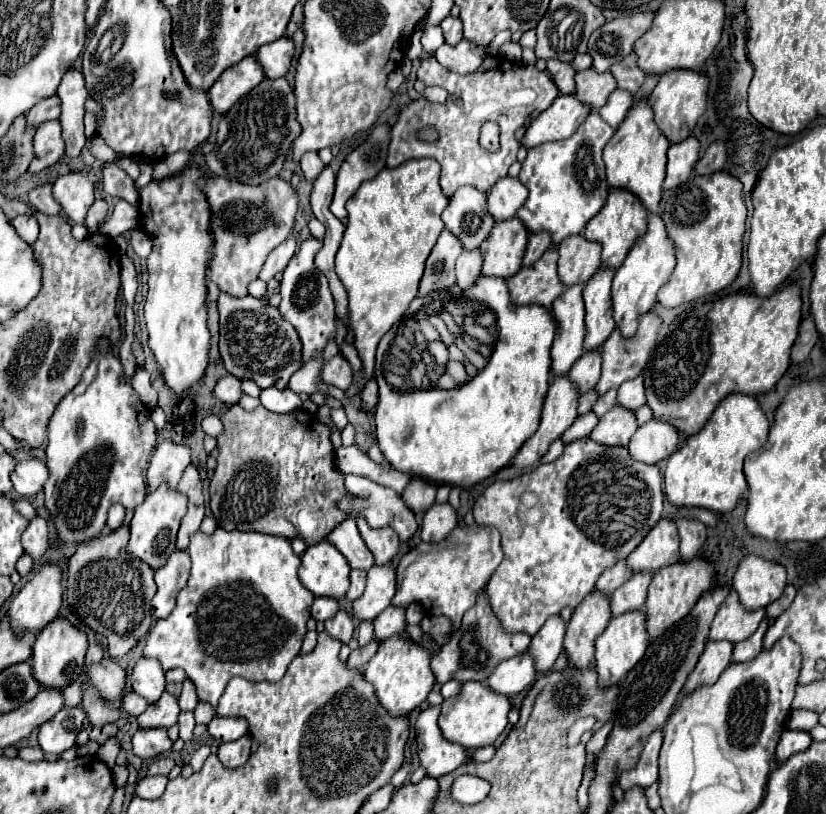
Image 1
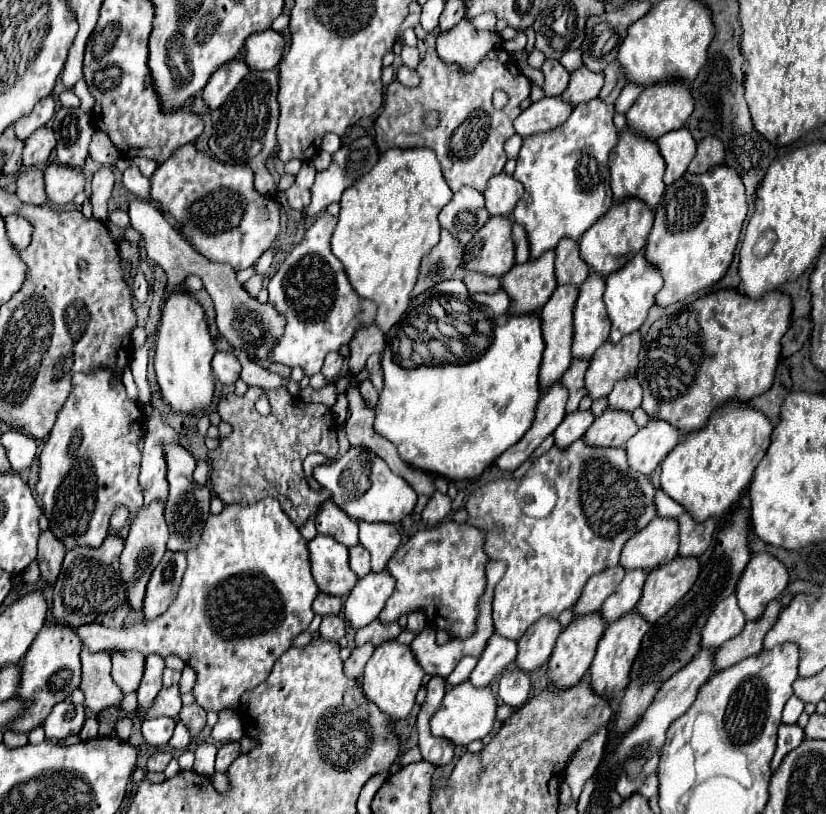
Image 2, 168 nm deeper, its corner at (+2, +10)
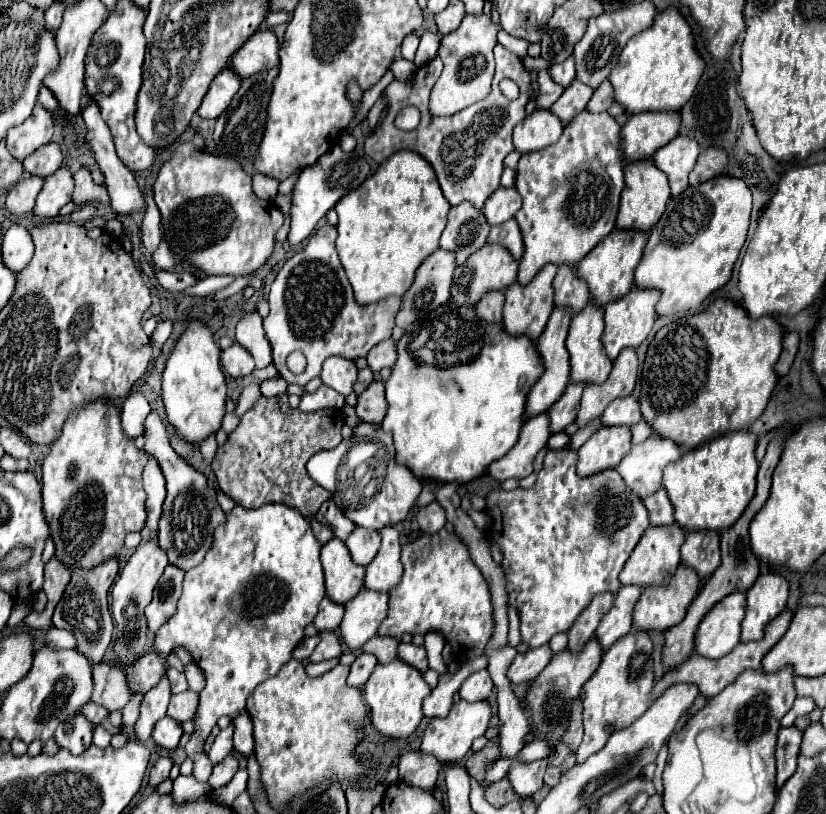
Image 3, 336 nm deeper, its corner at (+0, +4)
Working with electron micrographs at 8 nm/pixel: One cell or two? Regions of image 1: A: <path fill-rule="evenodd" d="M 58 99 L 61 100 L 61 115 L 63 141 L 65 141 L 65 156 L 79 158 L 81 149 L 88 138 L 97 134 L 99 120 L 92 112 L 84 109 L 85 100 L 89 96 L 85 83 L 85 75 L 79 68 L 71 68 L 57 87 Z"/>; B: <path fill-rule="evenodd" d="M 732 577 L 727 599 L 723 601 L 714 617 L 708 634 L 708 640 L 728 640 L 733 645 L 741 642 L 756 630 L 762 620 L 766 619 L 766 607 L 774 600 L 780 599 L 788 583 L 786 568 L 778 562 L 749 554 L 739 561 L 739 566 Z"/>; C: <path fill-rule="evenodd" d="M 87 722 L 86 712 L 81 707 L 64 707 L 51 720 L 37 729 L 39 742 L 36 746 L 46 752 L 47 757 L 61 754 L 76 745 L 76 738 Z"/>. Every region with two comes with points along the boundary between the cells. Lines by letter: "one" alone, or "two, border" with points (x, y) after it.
A: two, border (86, 112), (83, 115), (83, 133), (87, 138)
B: two, border (732, 586), (738, 599), (748, 609), (765, 609)
C: one

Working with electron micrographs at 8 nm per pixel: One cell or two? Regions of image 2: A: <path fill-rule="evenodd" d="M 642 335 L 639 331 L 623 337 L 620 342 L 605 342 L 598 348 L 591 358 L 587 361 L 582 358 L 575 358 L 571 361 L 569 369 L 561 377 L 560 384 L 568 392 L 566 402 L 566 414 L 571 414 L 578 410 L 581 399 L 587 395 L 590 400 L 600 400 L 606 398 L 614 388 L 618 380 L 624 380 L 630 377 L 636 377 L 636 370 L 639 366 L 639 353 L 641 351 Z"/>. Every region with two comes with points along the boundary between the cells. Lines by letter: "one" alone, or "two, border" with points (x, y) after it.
A: two, border (590, 361), (583, 376), (586, 394)

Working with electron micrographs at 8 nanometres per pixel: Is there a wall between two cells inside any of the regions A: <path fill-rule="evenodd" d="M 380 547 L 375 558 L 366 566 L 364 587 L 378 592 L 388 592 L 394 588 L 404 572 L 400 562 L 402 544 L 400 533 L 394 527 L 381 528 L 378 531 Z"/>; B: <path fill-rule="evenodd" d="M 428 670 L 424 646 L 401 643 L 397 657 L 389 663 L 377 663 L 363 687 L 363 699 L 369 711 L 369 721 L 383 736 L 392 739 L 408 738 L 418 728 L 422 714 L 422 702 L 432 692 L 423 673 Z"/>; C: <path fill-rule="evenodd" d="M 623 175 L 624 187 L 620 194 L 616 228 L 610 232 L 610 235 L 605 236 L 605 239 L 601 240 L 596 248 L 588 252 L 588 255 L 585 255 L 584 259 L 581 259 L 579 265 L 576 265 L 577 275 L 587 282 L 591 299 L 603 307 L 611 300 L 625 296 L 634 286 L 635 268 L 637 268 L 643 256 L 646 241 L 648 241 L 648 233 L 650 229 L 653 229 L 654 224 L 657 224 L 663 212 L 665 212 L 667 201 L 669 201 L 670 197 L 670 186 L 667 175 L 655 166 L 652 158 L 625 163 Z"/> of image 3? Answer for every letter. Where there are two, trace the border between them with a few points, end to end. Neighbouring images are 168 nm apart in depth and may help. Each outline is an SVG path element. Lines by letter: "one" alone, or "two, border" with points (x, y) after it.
A: one
B: two, border (397, 657), (410, 665), (422, 673)
C: two, border (616, 227), (640, 229), (648, 232)

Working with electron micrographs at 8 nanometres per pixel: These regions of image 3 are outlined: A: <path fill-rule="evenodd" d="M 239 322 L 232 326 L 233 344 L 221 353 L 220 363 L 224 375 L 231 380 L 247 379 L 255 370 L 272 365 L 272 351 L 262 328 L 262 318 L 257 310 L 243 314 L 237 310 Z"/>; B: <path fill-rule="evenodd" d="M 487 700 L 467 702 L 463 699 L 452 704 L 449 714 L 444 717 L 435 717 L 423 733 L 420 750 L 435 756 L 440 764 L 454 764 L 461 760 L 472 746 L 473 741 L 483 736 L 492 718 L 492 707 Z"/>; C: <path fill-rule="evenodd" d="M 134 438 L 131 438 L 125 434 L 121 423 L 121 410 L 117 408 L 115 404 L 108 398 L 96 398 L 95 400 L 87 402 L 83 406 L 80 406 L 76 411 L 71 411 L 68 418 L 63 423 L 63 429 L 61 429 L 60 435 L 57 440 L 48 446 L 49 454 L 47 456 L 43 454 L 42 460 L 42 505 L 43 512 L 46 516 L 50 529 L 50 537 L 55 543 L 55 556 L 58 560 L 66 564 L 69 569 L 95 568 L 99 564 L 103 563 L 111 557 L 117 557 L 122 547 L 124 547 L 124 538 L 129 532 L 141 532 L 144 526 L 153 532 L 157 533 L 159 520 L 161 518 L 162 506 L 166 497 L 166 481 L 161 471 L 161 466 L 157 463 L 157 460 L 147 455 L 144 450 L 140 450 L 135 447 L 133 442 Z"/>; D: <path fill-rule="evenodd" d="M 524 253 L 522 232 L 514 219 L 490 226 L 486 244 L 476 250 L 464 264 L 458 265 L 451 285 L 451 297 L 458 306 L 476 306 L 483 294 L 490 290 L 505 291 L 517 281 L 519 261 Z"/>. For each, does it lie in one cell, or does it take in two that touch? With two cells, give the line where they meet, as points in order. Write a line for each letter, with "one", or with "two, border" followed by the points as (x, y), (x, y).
A: two, border (234, 341), (252, 358), (255, 369)
B: one
C: two, border (149, 456), (141, 473), (141, 485), (145, 493), (146, 525)
D: two, border (486, 243), (500, 243), (518, 261)

